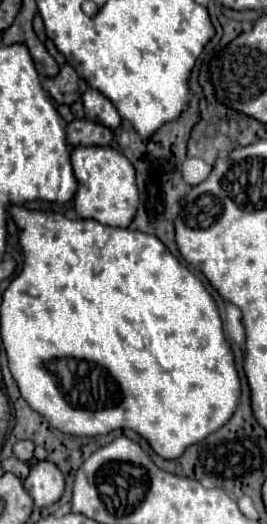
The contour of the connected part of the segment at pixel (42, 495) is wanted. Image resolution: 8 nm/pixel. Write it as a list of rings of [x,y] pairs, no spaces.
[[[36,461],[24,479],[24,489],[38,507],[48,507],[62,497],[64,475],[52,461]]]

